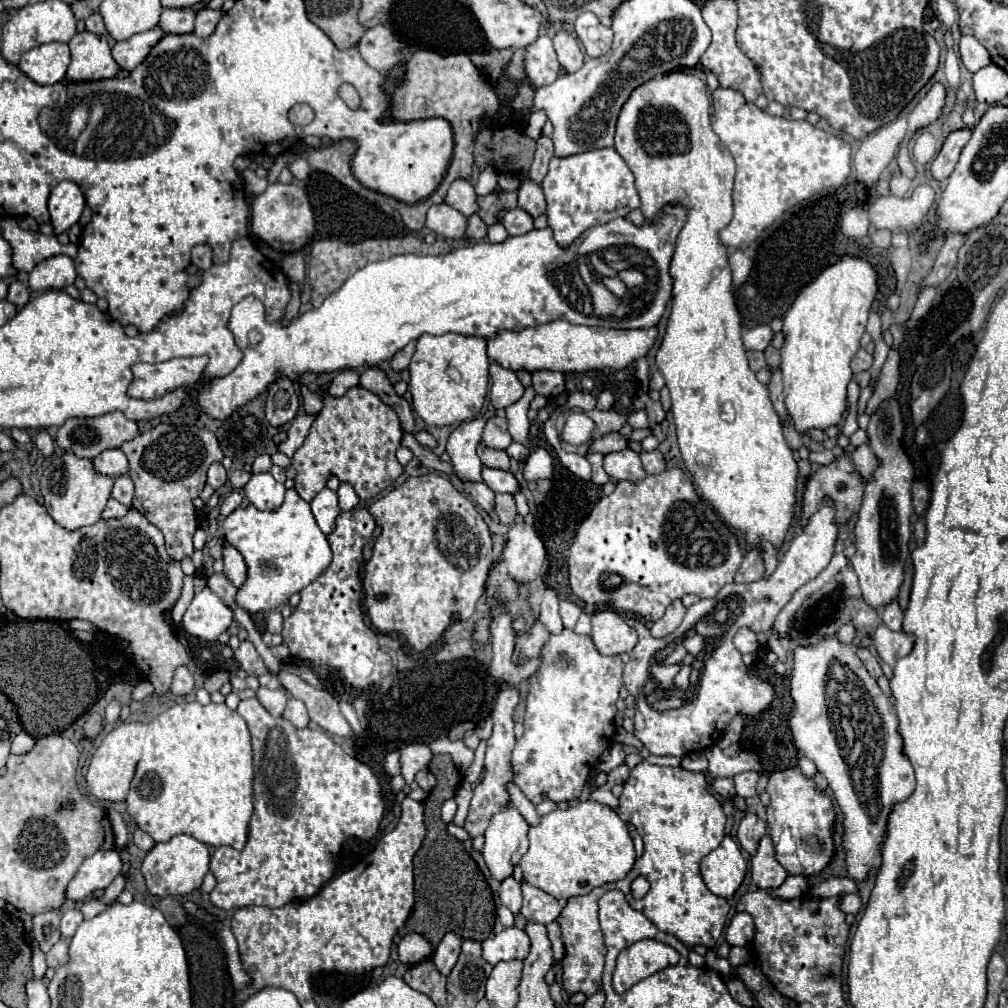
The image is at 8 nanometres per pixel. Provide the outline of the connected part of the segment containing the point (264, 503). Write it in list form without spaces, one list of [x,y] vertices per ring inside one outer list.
[[[269,472],[267,474],[253,474],[243,490],[245,490],[247,500],[255,508],[267,510],[267,512],[281,508],[283,496],[285,496],[285,486],[275,482]]]

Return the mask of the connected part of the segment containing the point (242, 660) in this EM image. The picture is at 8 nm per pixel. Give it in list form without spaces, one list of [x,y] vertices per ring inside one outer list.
[[[243,640],[243,642],[239,644],[239,648],[235,650],[235,658],[237,658],[237,662],[241,664],[241,668],[243,668],[247,674],[251,674],[251,676],[261,676],[261,674],[267,672],[265,664],[263,664],[261,656],[257,654],[255,646],[251,644],[251,640]]]

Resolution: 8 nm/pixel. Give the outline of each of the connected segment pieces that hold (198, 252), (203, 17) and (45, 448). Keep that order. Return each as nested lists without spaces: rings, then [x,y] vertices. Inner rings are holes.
[[[195,246],[191,252],[191,260],[201,270],[207,270],[213,264],[213,248],[209,246]]]
[[[211,8],[199,10],[197,16],[195,16],[195,30],[193,30],[193,34],[201,36],[201,38],[211,36],[215,26],[217,26],[217,22],[219,22],[219,18],[221,18],[221,14],[223,14],[221,10],[211,10]]]
[[[45,430],[37,434],[37,438],[35,438],[35,444],[37,444],[39,452],[41,452],[45,458],[53,456],[53,440],[51,440],[51,436],[49,436]]]

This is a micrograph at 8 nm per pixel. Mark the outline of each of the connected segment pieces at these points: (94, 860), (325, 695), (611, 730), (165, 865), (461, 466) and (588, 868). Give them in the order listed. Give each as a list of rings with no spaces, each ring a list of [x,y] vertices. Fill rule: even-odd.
[[[115,848],[109,852],[105,850],[95,852],[81,864],[79,872],[69,882],[65,890],[67,900],[79,902],[85,900],[87,896],[93,896],[95,890],[105,890],[119,874],[119,870],[121,870],[121,858]]]
[[[281,670],[277,674],[277,678],[279,678],[281,686],[289,692],[291,698],[297,698],[307,706],[309,718],[315,724],[319,724],[323,730],[337,734],[337,736],[351,736],[353,734],[351,726],[347,724],[345,716],[339,710],[337,700],[329,692],[307,684],[301,676],[297,676],[289,670]]]
[[[563,630],[561,634],[553,634],[549,638],[549,642],[545,644],[545,648],[541,650],[541,668],[529,678],[529,696],[527,696],[527,710],[525,710],[525,734],[517,740],[517,746],[513,750],[513,756],[511,756],[511,768],[513,768],[513,782],[521,788],[521,792],[537,806],[541,804],[543,800],[551,800],[551,802],[569,802],[573,798],[579,798],[581,792],[583,792],[583,786],[589,778],[589,772],[591,768],[597,764],[599,756],[603,754],[603,750],[609,746],[609,740],[615,736],[615,726],[613,726],[613,718],[615,718],[615,712],[617,712],[617,698],[619,698],[619,690],[621,690],[621,684],[623,684],[623,662],[619,656],[601,656],[595,648],[595,644],[591,642],[589,636],[579,636],[575,634],[573,630]]]
[[[189,834],[175,836],[173,840],[165,842],[165,844],[155,844],[147,852],[147,856],[141,864],[141,874],[145,878],[147,890],[161,898],[191,894],[193,890],[197,890],[201,886],[207,870],[209,870],[209,850],[203,842],[195,840]]]
[[[483,418],[463,422],[447,442],[447,454],[451,458],[451,466],[463,482],[483,482],[481,476],[483,464],[475,452],[477,444],[481,442],[483,428],[485,428]]]
[[[583,802],[567,810],[553,810],[541,818],[539,826],[531,826],[529,830],[529,850],[521,858],[523,878],[531,884],[541,888],[543,892],[551,894],[557,900],[569,900],[573,896],[589,894],[593,888],[617,882],[625,878],[635,864],[635,848],[633,838],[629,834],[627,824],[609,808],[597,802]]]

